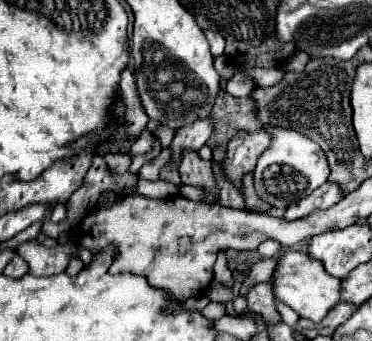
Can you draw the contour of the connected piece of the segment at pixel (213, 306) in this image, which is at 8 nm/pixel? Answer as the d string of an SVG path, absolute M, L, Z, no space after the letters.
M209 303L201 313L203 313L203 317L215 321L215 319L219 319L225 313L225 303Z

